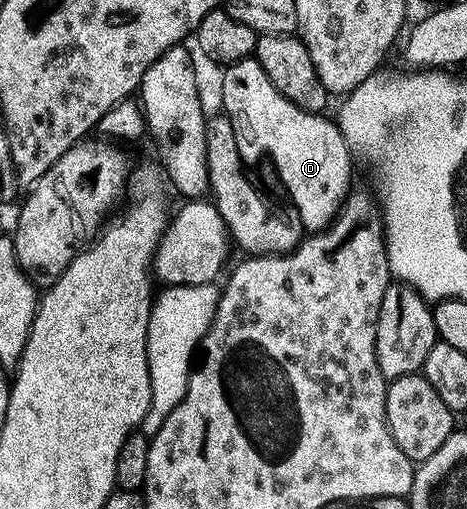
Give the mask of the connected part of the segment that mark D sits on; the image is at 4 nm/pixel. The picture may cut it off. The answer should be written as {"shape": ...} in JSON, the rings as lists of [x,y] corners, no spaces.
{"shape":[[[257,57],[234,62],[221,72],[221,113],[232,124],[232,132],[236,132],[236,148],[240,148],[243,163],[250,164],[266,152],[287,196],[298,209],[296,216],[302,222],[303,231],[325,230],[337,218],[352,190],[352,151],[337,121],[330,119],[329,122],[322,114],[313,114],[292,104],[268,80]]]}

